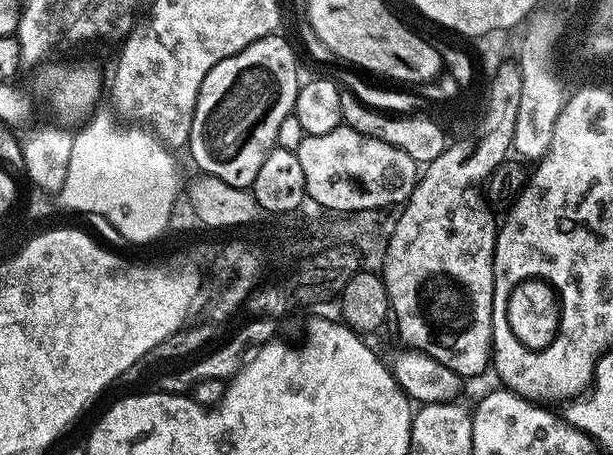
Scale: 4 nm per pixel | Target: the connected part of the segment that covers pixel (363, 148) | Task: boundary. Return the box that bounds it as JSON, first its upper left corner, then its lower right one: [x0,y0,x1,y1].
[295,126,417,214]

